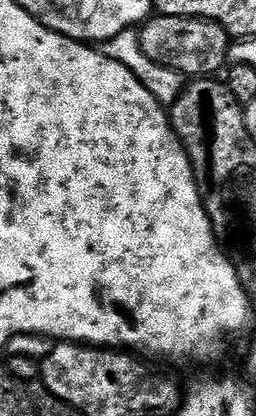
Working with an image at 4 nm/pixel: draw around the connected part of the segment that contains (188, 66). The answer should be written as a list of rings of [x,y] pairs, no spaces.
[[[153,16],[140,30],[142,48],[147,56],[187,76],[216,76],[225,69],[230,47],[227,27],[209,18]]]

